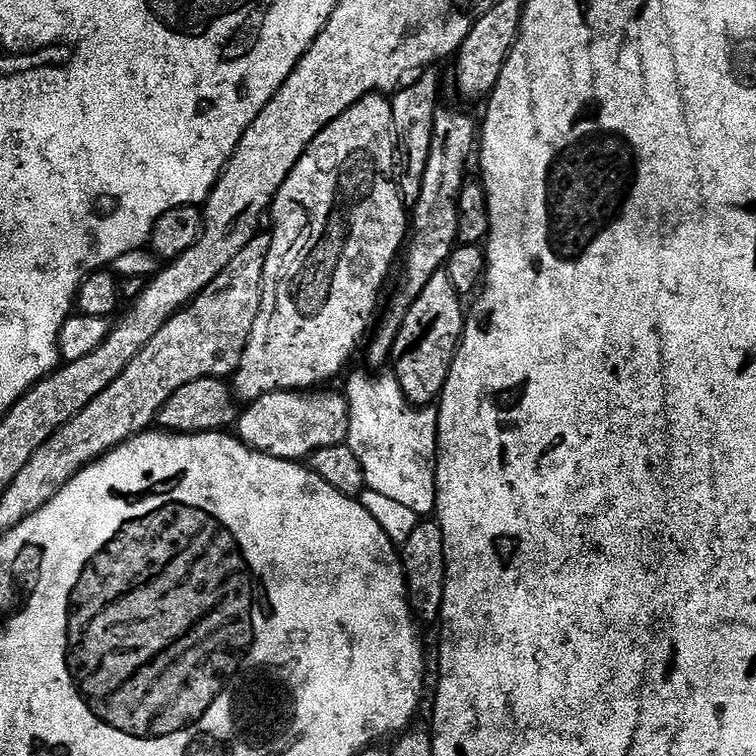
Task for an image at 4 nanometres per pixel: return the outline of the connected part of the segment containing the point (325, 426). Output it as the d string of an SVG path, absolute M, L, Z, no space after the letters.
M291 390L262 394L239 413L234 425L241 440L255 452L283 460L303 461L326 446L338 446L348 438L348 397L328 390Z

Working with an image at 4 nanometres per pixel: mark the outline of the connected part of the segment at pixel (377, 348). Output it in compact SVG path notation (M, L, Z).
M437 111L434 118L434 138L430 142L430 158L426 158L426 174L422 174L422 190L418 194L418 202L410 208L411 232L402 252L402 263L399 265L400 281L396 284L396 293L388 300L388 309L385 312L383 309L379 313L378 323L375 325L376 333L375 328L371 333L372 341L371 336L367 341L369 369L383 369L391 361L398 330L402 322L406 322L410 306L414 306L418 294L422 294L422 289L426 286L426 282L430 282L432 275L447 265L453 248L457 247L456 199L460 197L460 190L466 183L464 171L468 168L468 159L471 156L473 159L477 144L477 121L472 121L464 112Z

